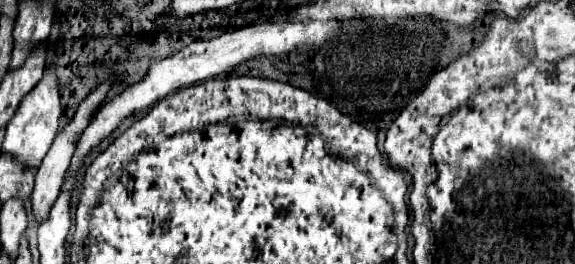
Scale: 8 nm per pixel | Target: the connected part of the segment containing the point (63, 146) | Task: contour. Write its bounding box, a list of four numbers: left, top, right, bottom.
[32,79,112,223]

